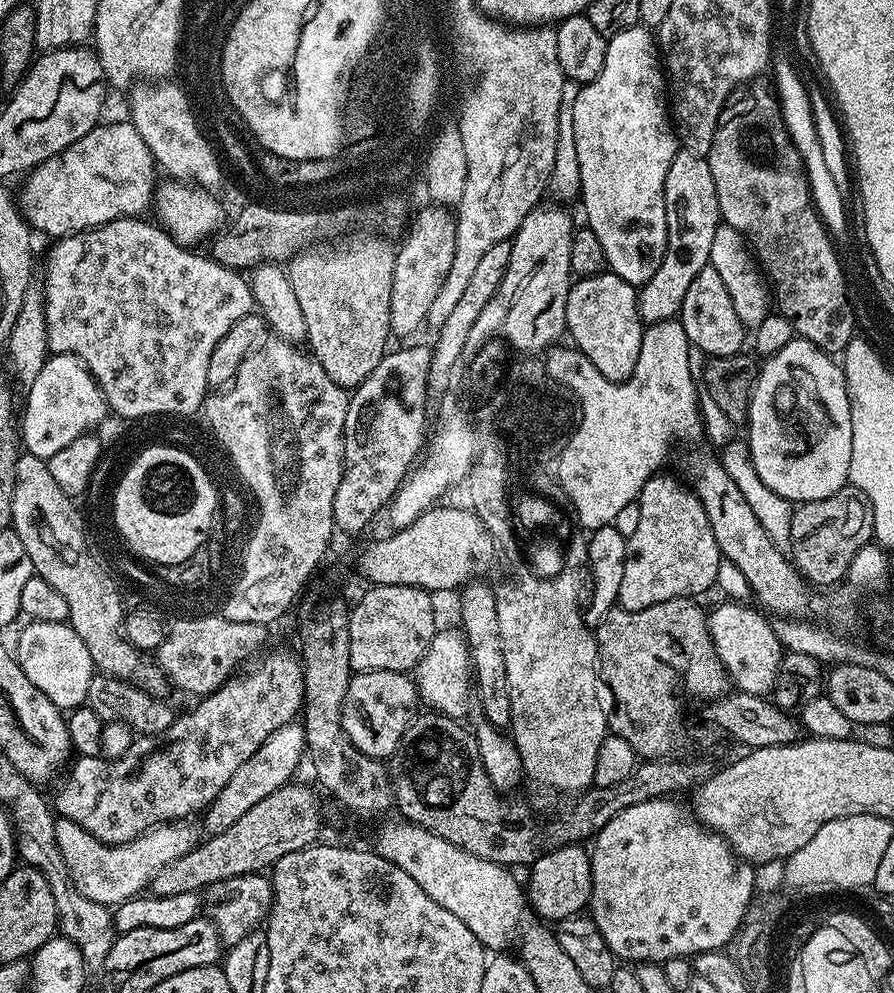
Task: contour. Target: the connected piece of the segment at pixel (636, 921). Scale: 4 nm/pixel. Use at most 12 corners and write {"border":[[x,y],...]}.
{"border":[[676,798],[595,833],[624,962],[723,949],[756,872]]}

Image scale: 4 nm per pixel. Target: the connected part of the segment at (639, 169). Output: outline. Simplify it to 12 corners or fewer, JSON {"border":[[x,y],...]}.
{"border":[[653,29],[608,37],[574,102],[579,199],[647,284],[678,151]]}

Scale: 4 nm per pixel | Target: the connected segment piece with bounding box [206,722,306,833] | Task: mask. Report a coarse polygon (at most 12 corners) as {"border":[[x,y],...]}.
{"border":[[293,722],[254,750],[208,805],[207,831],[295,777],[306,728]]}

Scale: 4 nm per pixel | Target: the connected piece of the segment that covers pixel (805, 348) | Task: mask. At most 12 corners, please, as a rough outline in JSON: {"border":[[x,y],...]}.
{"border":[[793,338],[759,365],[746,439],[796,504],[848,484],[852,399]]}

